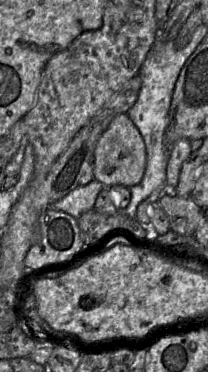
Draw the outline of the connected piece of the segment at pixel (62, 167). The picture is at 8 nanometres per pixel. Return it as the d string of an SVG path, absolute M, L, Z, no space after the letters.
M137 75L129 79L119 90L74 136L65 151L58 157L42 187L45 188L49 204L54 204L74 189L84 186L94 179L94 150L98 140L107 129L111 120L118 114L127 114L138 98L141 79Z

